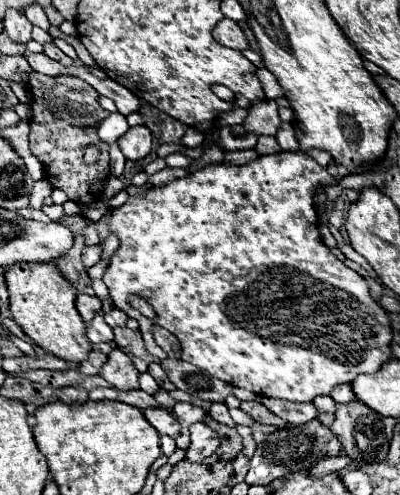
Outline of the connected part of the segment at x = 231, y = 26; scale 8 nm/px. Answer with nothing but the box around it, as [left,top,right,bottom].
[212,19,248,51]

